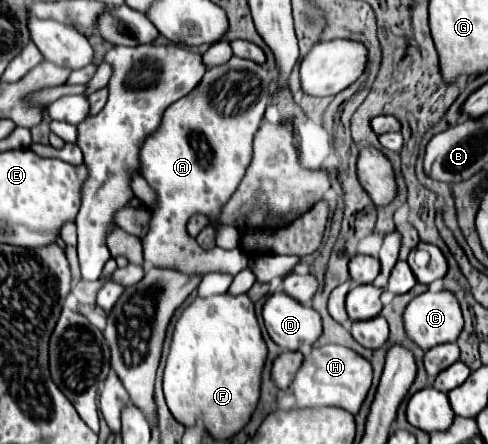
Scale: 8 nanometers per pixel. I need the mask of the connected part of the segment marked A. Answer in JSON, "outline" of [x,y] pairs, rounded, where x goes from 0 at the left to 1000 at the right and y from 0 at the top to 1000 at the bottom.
{"outline":[[[477,128],[461,146],[424,155],[412,187],[387,214],[371,218],[350,241],[342,241],[326,295],[305,304],[289,331],[293,399],[322,430],[326,444],[322,466],[314,471],[309,516],[293,538],[297,601],[338,601],[371,610],[379,619],[412,619],[412,624],[424,615],[484,619],[508,601],[510,579],[490,556],[475,565],[447,554],[432,563],[414,561],[400,538],[383,529],[379,507],[404,480],[428,493],[445,489],[457,462],[473,448],[473,439],[490,421],[518,354],[518,309],[539,273],[543,245],[551,236],[551,214],[555,214],[555,182],[547,155],[510,133]]]}

